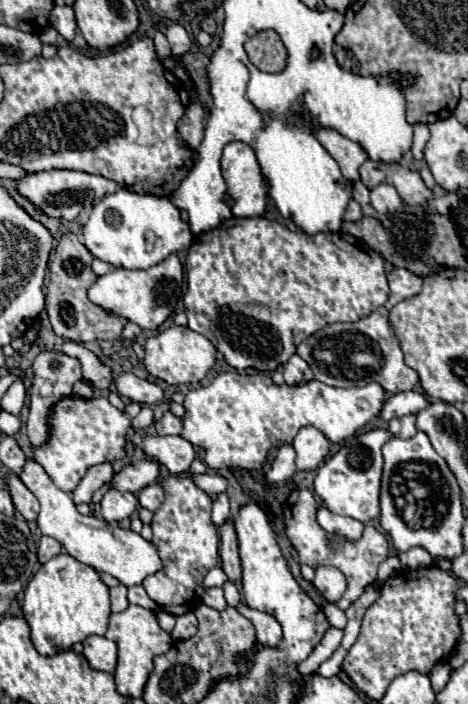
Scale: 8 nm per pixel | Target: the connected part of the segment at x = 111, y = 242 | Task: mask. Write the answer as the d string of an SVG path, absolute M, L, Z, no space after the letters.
M127 188L105 196L93 208L93 214L83 226L83 238L95 258L127 270L147 270L163 262L169 254L189 250L193 242L189 224L181 220L179 208L173 206L169 198L137 194Z

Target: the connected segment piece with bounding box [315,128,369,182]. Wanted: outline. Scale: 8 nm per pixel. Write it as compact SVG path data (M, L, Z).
M317 128L315 138L335 158L335 162L339 164L339 168L347 180L351 180L351 182L359 180L359 168L369 158L367 152L361 148L361 144L341 136L333 128Z

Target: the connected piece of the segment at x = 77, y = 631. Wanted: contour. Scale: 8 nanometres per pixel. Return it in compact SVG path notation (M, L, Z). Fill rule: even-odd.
M59 554L39 568L25 588L21 608L31 628L31 642L41 656L55 656L57 652L69 650L91 634L105 636L111 616L107 586L99 580L99 574L69 554Z

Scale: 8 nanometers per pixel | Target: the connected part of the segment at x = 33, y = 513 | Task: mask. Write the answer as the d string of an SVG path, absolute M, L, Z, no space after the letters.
M9 476L7 484L9 484L9 492L11 492L11 498L13 498L13 504L15 504L17 512L27 522L37 522L39 500L25 488L25 484L17 476Z

